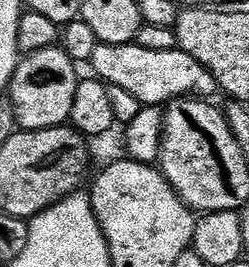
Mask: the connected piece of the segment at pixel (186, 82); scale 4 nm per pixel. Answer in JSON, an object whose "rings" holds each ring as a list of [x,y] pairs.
{"rings":[[[99,44],[96,52],[92,52],[89,65],[94,66],[93,73],[101,81],[110,86],[128,88],[128,92],[132,92],[132,96],[136,96],[143,106],[162,106],[179,96],[210,96],[216,90],[213,74],[181,48],[153,50],[137,44]]]}

